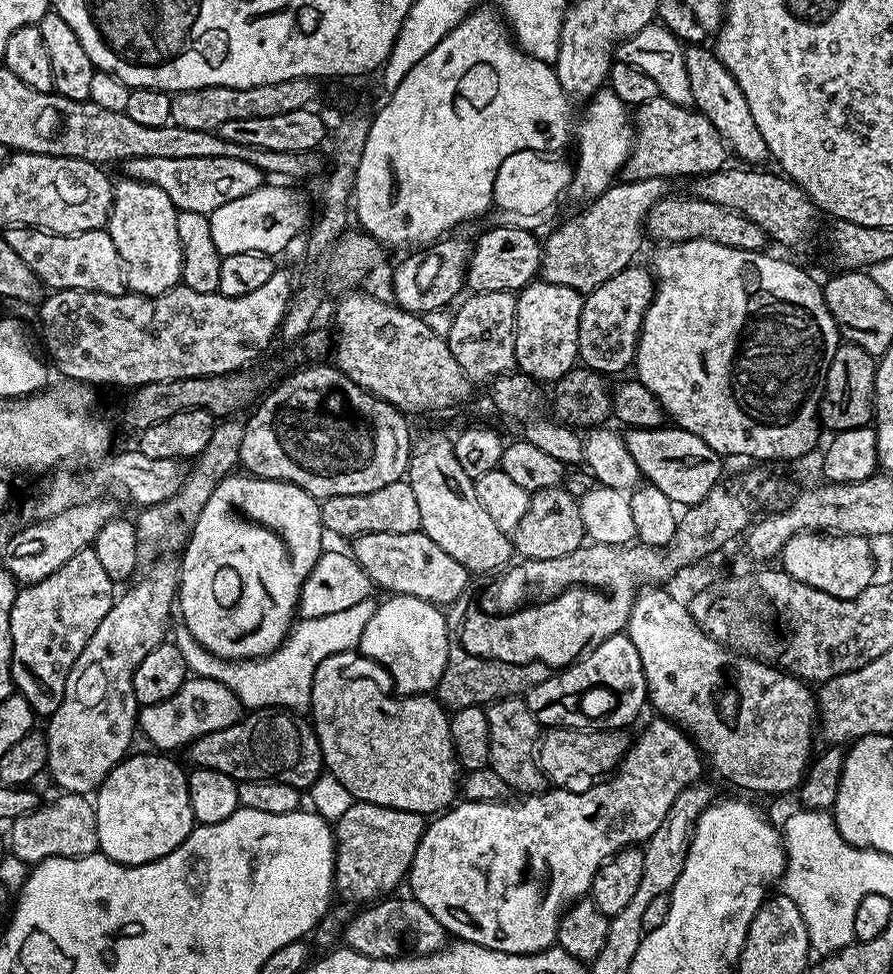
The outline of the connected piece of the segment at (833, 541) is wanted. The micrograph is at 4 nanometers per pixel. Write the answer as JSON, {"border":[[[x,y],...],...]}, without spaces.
{"border":[[[800,532],[780,551],[779,563],[798,582],[825,591],[838,599],[854,599],[870,586],[876,575],[869,537]]]}

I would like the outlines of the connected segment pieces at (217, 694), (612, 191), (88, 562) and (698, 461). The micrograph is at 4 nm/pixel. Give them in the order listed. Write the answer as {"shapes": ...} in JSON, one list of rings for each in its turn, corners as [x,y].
{"shapes":[[[[193,675],[191,678],[184,681],[184,685],[180,687],[178,690],[178,694],[174,694],[170,698],[166,698],[166,702],[154,702],[153,704],[143,705],[139,709],[138,712],[138,732],[142,737],[145,736],[146,739],[149,740],[150,743],[153,744],[153,749],[156,750],[172,750],[168,748],[180,748],[183,749],[185,746],[194,743],[200,736],[205,736],[206,734],[214,734],[214,730],[226,730],[226,726],[234,726],[239,720],[242,718],[242,705],[238,697],[234,695],[222,682],[218,682],[217,680],[211,680],[210,678],[206,678],[205,676]]],[[[642,178],[619,183],[609,183],[603,192],[589,199],[592,201],[577,216],[570,217],[548,237],[543,237],[538,261],[539,279],[587,294],[635,261],[632,259],[640,243],[646,240],[644,219],[663,196],[669,195],[669,181],[665,178]]],[[[93,547],[78,550],[66,566],[54,570],[50,578],[42,578],[42,582],[25,584],[14,598],[14,606],[10,610],[10,634],[12,635],[12,683],[15,691],[26,702],[30,702],[33,713],[37,717],[51,716],[58,706],[62,706],[62,698],[66,694],[66,678],[70,678],[70,670],[74,670],[74,662],[86,650],[86,642],[94,638],[94,630],[102,623],[102,618],[110,614],[110,606],[114,599],[114,583]]],[[[675,426],[630,428],[623,433],[622,439],[626,450],[630,452],[630,458],[636,463],[637,473],[647,483],[658,486],[658,490],[662,490],[662,494],[666,494],[666,498],[670,498],[673,505],[691,506],[702,502],[702,498],[706,498],[706,494],[710,494],[710,490],[721,483],[720,463],[722,463],[722,457],[720,453],[714,451],[710,446],[706,446],[706,442],[702,442],[702,438],[690,434],[685,428]]]]}

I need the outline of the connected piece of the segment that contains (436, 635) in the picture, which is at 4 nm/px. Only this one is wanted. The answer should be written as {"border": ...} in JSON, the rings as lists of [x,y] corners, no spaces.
{"border":[[[392,594],[388,601],[377,603],[370,622],[362,630],[358,645],[361,657],[381,664],[388,671],[392,684],[401,696],[419,696],[428,694],[436,687],[442,678],[446,658],[448,657],[448,641],[450,628],[444,621],[439,607],[420,600],[417,596],[402,596]]]}

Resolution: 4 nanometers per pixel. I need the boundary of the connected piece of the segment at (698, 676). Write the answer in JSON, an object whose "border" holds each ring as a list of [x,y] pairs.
{"border":[[[649,587],[637,591],[633,601],[630,616],[628,618],[628,626],[626,635],[630,638],[630,642],[634,642],[634,646],[638,650],[638,658],[642,658],[642,670],[646,674],[646,686],[648,687],[648,699],[651,707],[656,707],[661,717],[665,720],[672,721],[673,724],[680,725],[692,741],[695,742],[697,748],[700,749],[705,761],[721,776],[724,780],[729,780],[736,788],[745,788],[748,792],[765,792],[766,795],[772,796],[775,792],[792,792],[795,793],[800,785],[804,783],[804,778],[808,770],[808,765],[813,759],[812,752],[812,732],[818,728],[818,700],[804,680],[797,678],[795,675],[789,674],[787,671],[781,670],[774,666],[771,668],[768,662],[763,659],[753,659],[751,656],[739,655],[731,649],[724,647],[714,638],[710,637],[696,624],[694,618],[688,610],[688,605],[682,599],[675,600],[668,592],[663,592],[663,587]]]}

